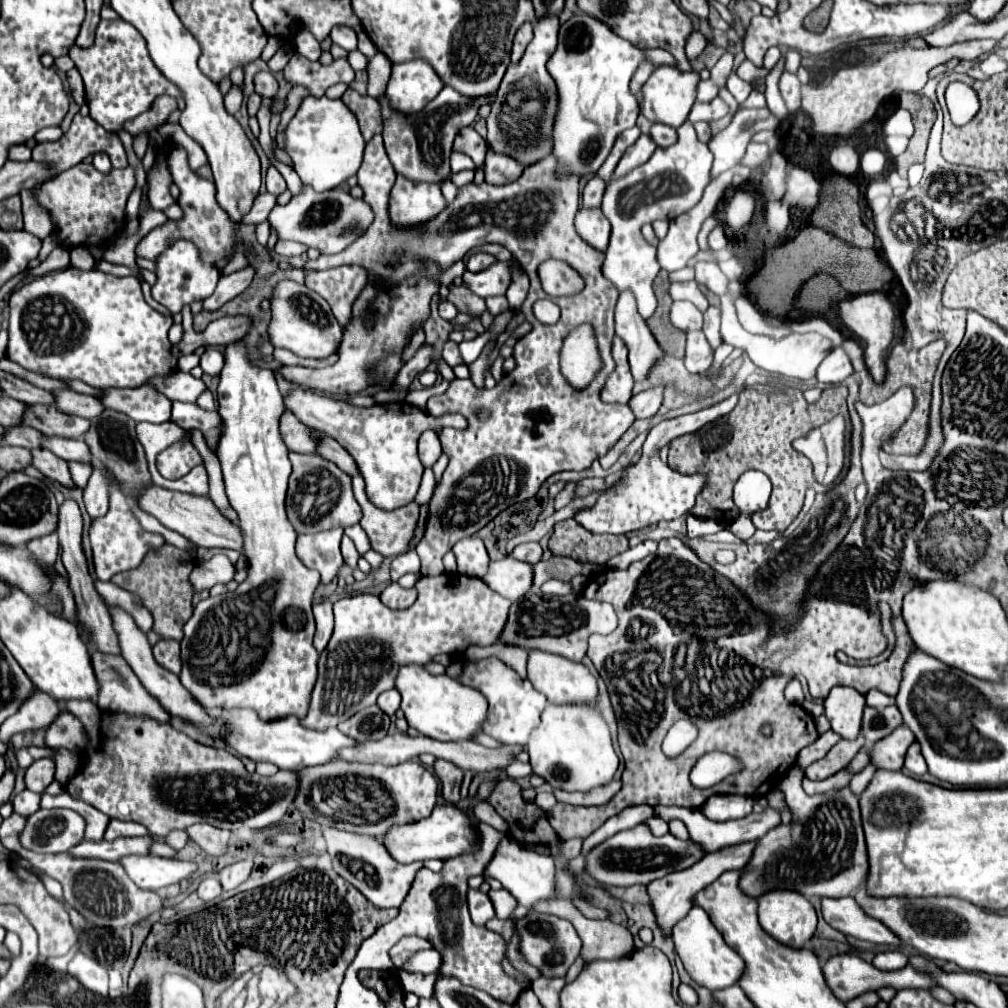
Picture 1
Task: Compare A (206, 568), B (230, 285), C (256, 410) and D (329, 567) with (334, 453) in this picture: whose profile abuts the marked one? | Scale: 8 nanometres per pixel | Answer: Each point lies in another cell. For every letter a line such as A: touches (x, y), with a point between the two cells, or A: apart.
A: apart
B: apart
C: apart
D: apart

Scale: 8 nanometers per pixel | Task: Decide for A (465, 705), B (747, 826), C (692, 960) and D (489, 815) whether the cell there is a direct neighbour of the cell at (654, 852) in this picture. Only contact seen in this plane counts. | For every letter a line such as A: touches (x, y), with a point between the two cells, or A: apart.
A: apart
B: touches (698, 845)
C: apart
D: apart

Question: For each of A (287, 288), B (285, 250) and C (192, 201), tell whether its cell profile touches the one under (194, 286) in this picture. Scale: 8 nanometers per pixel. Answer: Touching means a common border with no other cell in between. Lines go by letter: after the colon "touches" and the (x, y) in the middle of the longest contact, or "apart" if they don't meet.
A: apart
B: apart
C: touches (193, 244)

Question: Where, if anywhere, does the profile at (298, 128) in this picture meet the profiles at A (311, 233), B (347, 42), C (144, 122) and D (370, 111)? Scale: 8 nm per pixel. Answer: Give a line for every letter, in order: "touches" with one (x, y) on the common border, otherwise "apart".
A: touches (318, 190)
B: apart
C: apart
D: touches (356, 117)

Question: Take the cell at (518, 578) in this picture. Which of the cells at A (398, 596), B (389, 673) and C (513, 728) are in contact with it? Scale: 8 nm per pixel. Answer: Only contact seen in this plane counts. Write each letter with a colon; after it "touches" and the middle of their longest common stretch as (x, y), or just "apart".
A: apart
B: touches (495, 591)
C: apart

